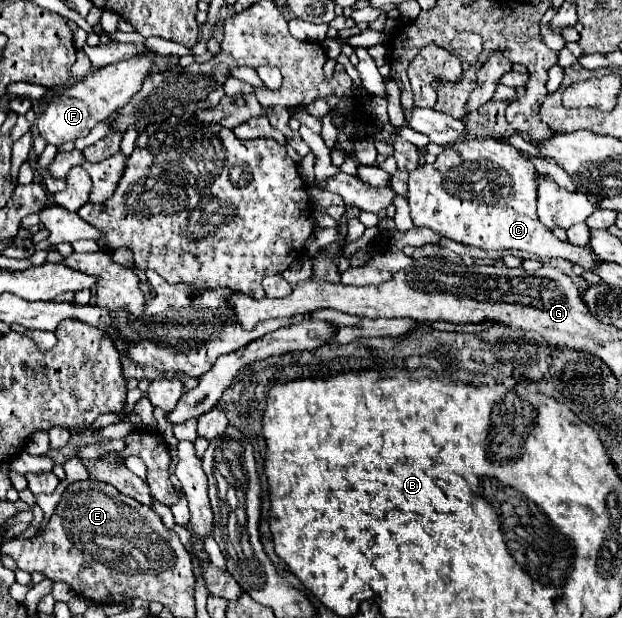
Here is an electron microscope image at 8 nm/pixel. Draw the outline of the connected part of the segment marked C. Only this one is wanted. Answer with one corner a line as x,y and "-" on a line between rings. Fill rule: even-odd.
469,137
445,147
433,165
419,165
409,173
409,209
417,227
429,227
457,243
485,251
527,251
535,257
561,257
585,269
595,269
601,259
591,247
559,241
537,219
537,171
505,139

